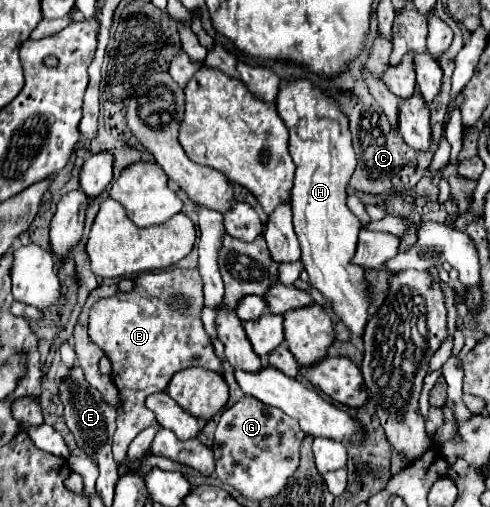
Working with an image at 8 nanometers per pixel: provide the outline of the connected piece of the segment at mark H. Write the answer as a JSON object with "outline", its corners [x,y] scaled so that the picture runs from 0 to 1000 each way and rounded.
{"outline":[[[588,156],[576,160],[563,187],[563,215],[576,239],[592,258],[592,306],[604,321],[604,349],[596,369],[596,416],[600,416],[600,460],[608,467],[616,491],[616,515],[633,542],[633,562],[645,566],[665,590],[678,590],[682,617],[694,621],[702,641],[718,653],[718,661],[739,661],[751,633],[751,570],[743,554],[743,531],[718,523],[718,507],[727,499],[731,460],[739,452],[735,436],[706,408],[706,365],[727,329],[727,302],[718,290],[718,270],[710,258],[710,231],[694,219],[694,207],[661,187],[633,156]]]}

